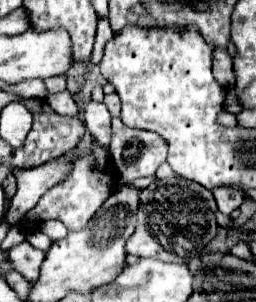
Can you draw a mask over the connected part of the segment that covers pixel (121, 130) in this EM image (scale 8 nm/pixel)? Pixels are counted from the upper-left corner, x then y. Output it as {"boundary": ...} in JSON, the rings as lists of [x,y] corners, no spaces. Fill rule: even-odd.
{"boundary":[[[113,118],[109,152],[121,182],[133,182],[153,176],[159,164],[167,160],[167,142],[155,132],[129,128],[121,118]]]}

